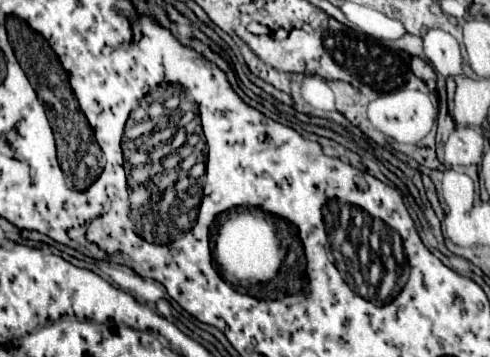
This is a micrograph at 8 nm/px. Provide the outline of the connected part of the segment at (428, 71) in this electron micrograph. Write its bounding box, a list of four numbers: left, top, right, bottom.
[412,57,436,81]

